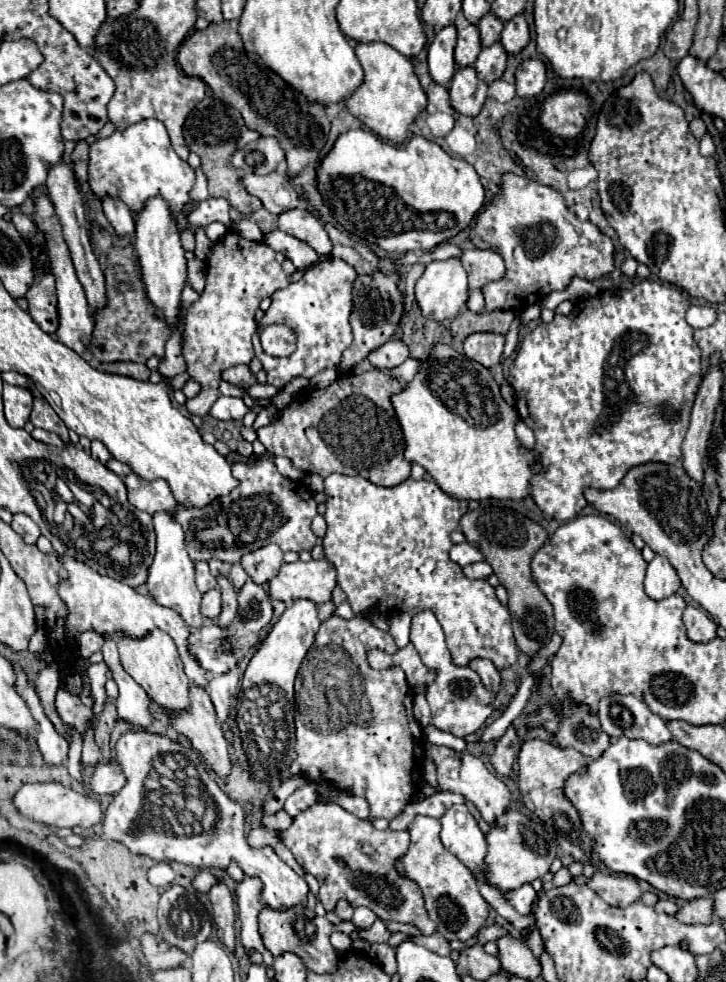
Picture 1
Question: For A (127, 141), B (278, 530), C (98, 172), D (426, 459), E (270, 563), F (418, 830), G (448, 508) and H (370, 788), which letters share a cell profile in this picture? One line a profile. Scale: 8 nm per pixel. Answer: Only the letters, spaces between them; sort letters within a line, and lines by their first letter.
A C
B
D
E
F
G
H

